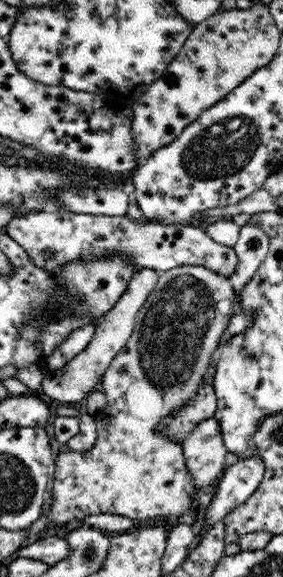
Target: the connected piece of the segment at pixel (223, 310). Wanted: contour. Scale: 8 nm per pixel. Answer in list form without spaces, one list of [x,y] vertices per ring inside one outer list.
[[[182,265],[176,268],[169,269],[169,271],[160,272],[158,276],[158,282],[155,289],[149,294],[147,301],[143,304],[143,307],[139,310],[136,317],[136,323],[134,325],[133,333],[130,335],[129,341],[125,344],[123,350],[121,350],[111,362],[111,365],[106,369],[106,373],[99,384],[99,389],[105,392],[107,396],[107,404],[99,413],[94,417],[94,421],[97,428],[98,439],[95,446],[87,452],[73,452],[65,448],[64,453],[59,453],[59,456],[54,461],[55,472],[53,488],[52,488],[52,507],[47,524],[49,526],[60,529],[67,525],[71,521],[85,521],[85,517],[89,515],[100,515],[101,513],[111,513],[112,515],[123,515],[123,517],[129,517],[130,519],[153,519],[160,515],[163,518],[177,518],[183,517],[190,509],[195,508],[197,500],[196,487],[194,487],[193,480],[191,479],[187,464],[183,456],[183,449],[181,444],[177,444],[169,438],[163,436],[163,433],[158,432],[158,425],[161,421],[165,421],[167,415],[173,415],[177,413],[179,409],[183,409],[189,401],[193,399],[193,395],[201,389],[201,383],[203,378],[209,373],[208,367],[213,362],[215,351],[219,347],[220,339],[225,332],[225,329],[229,323],[229,319],[235,313],[235,292],[230,282],[230,279],[217,274],[217,272],[201,265]]]

